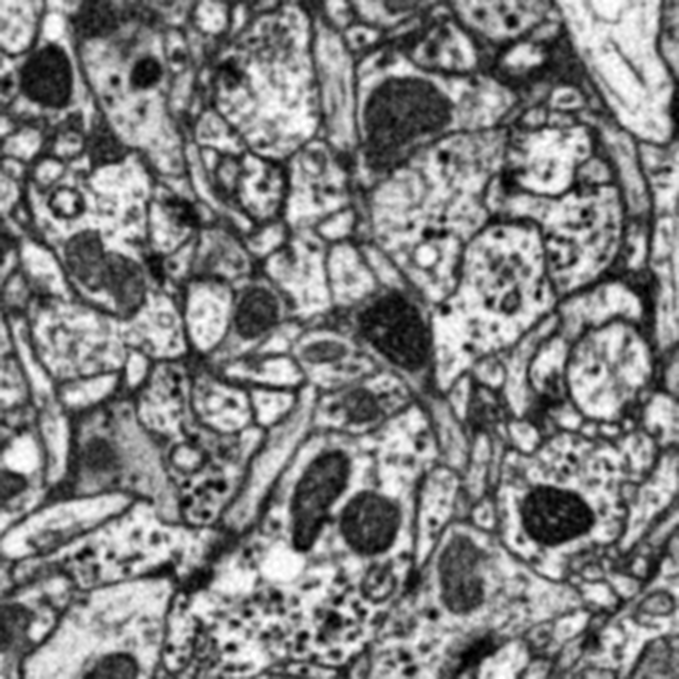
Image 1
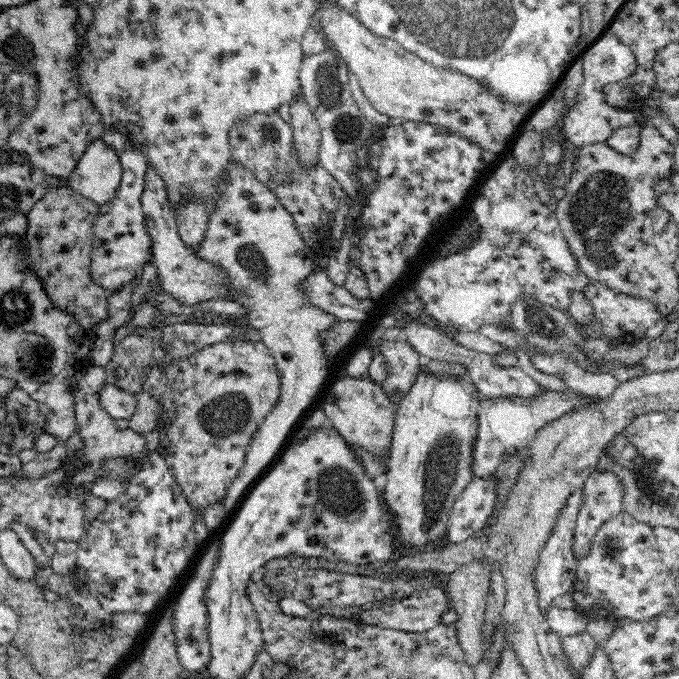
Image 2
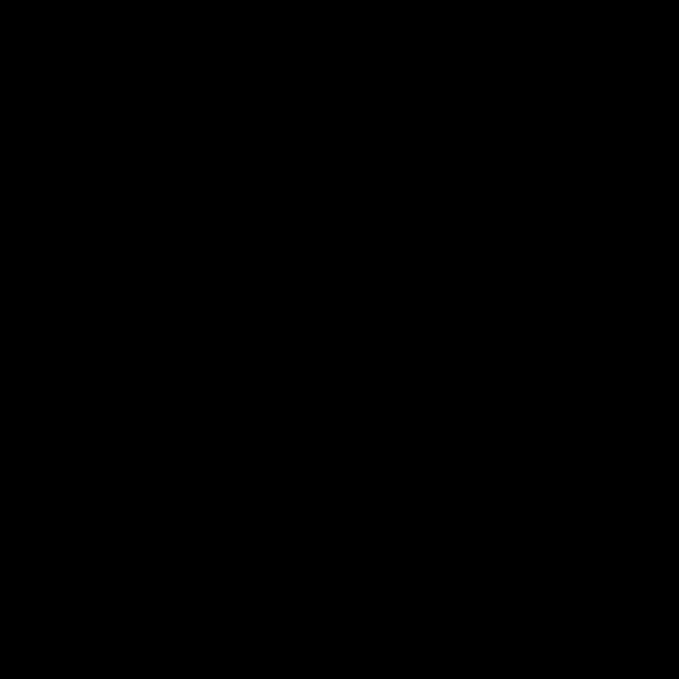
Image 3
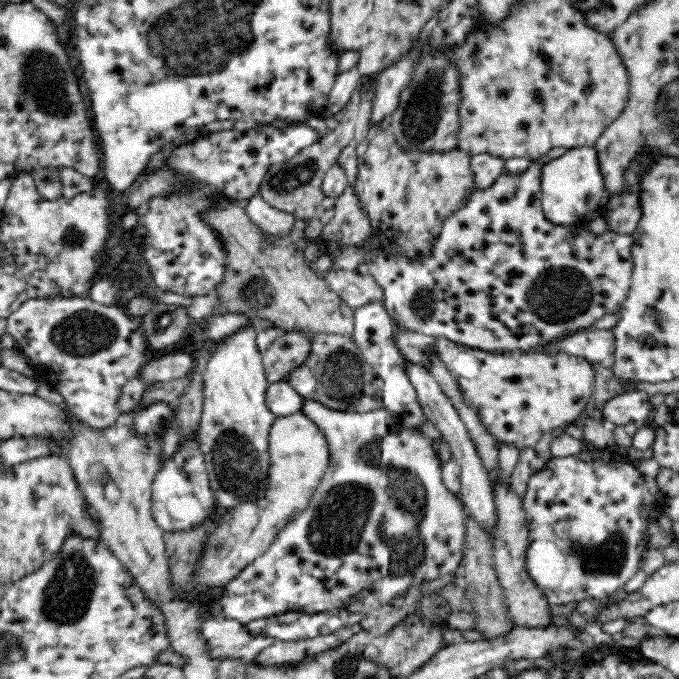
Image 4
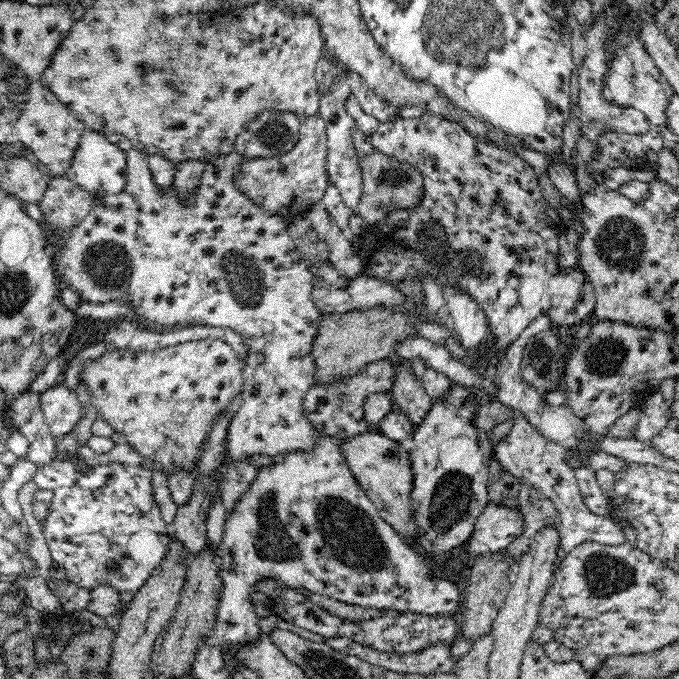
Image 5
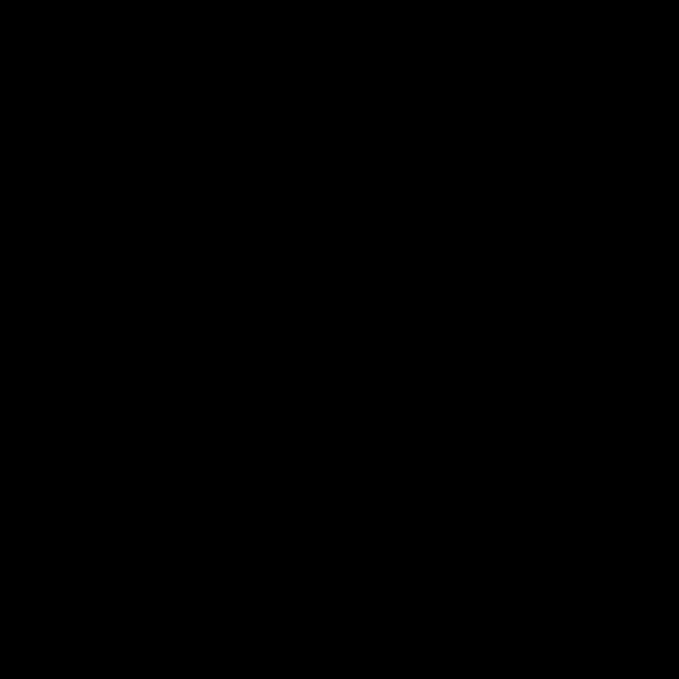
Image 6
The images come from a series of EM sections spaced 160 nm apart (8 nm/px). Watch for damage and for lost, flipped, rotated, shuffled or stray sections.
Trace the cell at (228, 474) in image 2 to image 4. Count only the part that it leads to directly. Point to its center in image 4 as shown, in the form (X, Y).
(517, 396)

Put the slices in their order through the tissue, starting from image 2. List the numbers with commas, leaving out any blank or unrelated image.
2, 5, 4, 1

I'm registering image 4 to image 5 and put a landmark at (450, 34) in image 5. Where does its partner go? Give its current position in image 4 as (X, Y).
(213, 49)

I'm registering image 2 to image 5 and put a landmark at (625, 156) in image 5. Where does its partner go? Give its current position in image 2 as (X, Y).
(612, 103)

